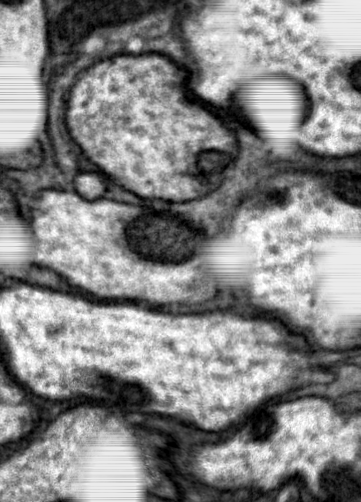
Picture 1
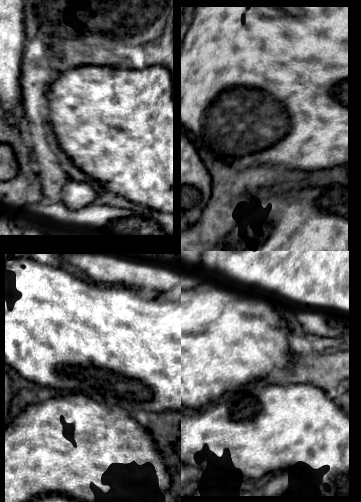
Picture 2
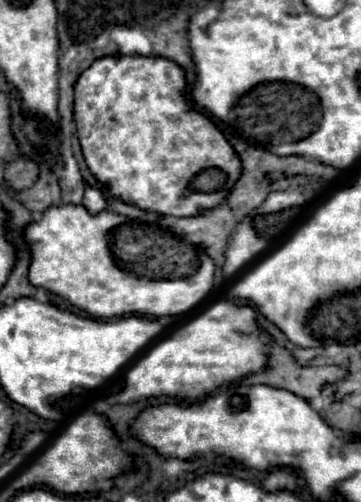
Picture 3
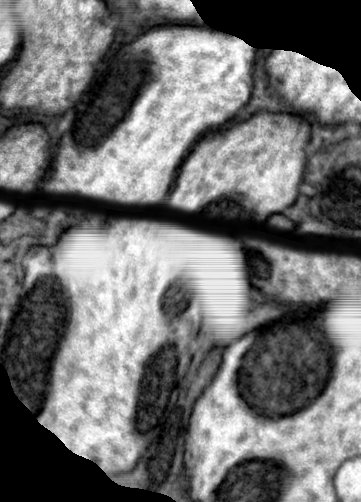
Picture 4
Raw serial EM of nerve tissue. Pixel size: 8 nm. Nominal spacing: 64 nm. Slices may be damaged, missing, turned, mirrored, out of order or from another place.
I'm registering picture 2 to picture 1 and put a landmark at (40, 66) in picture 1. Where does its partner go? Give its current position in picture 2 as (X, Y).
(16, 55)

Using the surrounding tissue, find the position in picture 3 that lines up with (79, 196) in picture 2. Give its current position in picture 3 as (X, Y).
(97, 202)

